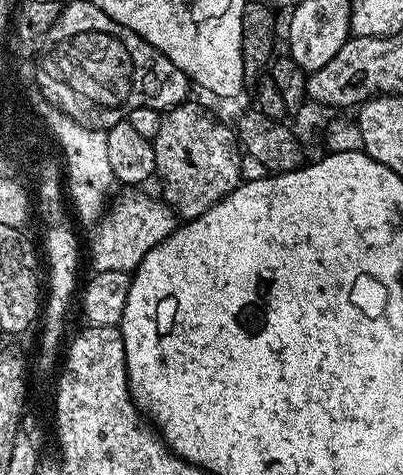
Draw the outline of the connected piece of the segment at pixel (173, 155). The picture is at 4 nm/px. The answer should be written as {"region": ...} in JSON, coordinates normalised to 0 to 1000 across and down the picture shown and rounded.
{"region":[[[457,215],[437,227],[402,238],[397,278],[385,288],[385,360],[392,377],[404,377],[414,394],[412,419],[429,432],[447,457],[471,459],[509,451],[541,421],[556,421],[568,406],[591,396],[603,379],[603,328],[586,280],[563,261],[551,261],[524,236],[511,236],[494,219]]]}

